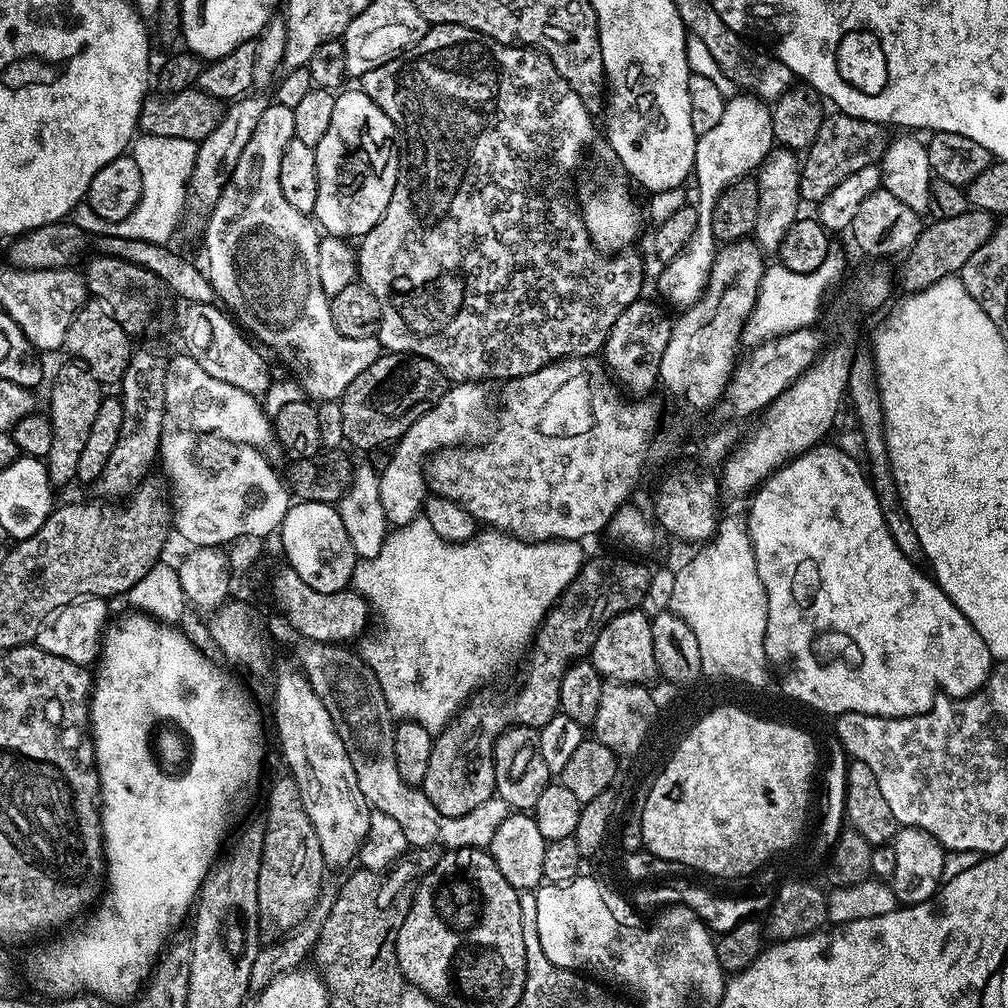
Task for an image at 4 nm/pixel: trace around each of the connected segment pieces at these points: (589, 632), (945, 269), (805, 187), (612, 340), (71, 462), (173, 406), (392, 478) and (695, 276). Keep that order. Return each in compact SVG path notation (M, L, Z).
M620 556L585 559L574 582L570 582L570 586L541 622L530 645L524 685L517 690L516 697L505 704L488 704L477 712L471 706L465 707L433 739L430 766L426 766L422 790L439 812L447 816L461 816L497 795L493 756L493 744L497 737L513 725L544 728L546 722L550 722L550 718L560 712L562 676L569 666L591 653L598 634L615 616L643 605L652 572L644 564L635 564L635 559L628 559L623 560Z
M972 208L967 212L958 214L955 218L942 218L932 220L928 225L921 227L920 237L914 242L914 246L908 249L903 257L904 265L898 272L898 284L904 287L905 293L921 292L926 286L938 282L947 276L954 276L964 269L964 263L992 237L996 229L997 221L993 213L983 212L981 208Z
M843 114L825 115L822 126L818 130L818 138L803 153L800 166L800 199L801 201L818 202L842 182L842 178L850 178L854 170L862 170L862 166L879 161L886 147L885 129L881 125L845 116Z
M641 298L628 306L618 316L602 349L603 361L616 376L615 381L618 384L620 382L630 391L627 393L634 396L649 395L648 392L657 385L660 360L670 340L673 321L670 316L668 318L669 313L659 303L656 304Z
M79 362L71 363L64 364L57 370L46 409L54 430L54 446L50 446L50 454L46 457L49 482L53 486L76 480L78 458L82 458L82 450L86 450L86 438L90 435L90 426L94 426L94 418L98 415L102 399L102 385L96 375Z
M181 354L173 360L167 361L168 373L166 374L166 386L164 387L164 411L167 419L172 420L173 425L189 432L209 432L215 436L226 438L235 444L245 444L251 448L269 450L276 448L276 430L273 421L264 413L264 408L260 405L261 401L257 397L251 396L246 390L238 390L238 386L230 386L230 382L222 382L222 378L213 378L212 375L206 374L202 366L193 356Z
M456 382L445 391L444 397L435 404L406 434L402 434L395 441L392 448L390 466L378 473L380 477L380 493L382 494L382 510L386 514L389 525L399 526L408 524L421 515L426 503L426 461L435 456L437 452L443 452L445 448L457 446L475 446L484 443L490 435L490 424L488 428L488 392L483 383L480 382Z
M751 94L736 95L740 96L734 97L733 100L731 97L725 103L718 126L696 137L694 181L696 180L696 192L700 195L698 226L690 242L682 250L682 254L678 254L678 258L669 260L663 265L661 268L664 269L656 280L656 288L661 296L659 299L669 309L690 308L703 297L710 278L712 263L718 251L718 241L712 232L712 211L716 205L716 199L734 182L751 177L767 160L769 152L774 148L772 114L769 105Z

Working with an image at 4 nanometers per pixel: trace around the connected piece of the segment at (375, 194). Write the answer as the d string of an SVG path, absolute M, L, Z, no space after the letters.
M363 90L343 92L336 96L330 127L326 134L322 134L322 142L318 142L315 147L318 162L318 198L314 220L327 235L363 238L380 221L390 202L390 194L394 194L402 152L398 147L398 133L391 118Z

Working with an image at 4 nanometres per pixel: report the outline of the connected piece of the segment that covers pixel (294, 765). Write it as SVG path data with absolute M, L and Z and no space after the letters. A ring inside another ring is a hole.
M293 668L276 676L276 732L280 735L280 752L288 763L287 771L300 787L302 806L314 822L325 865L329 869L344 868L359 857L360 844L370 830L372 812L358 786L354 762L350 762L350 754L342 738L338 738L330 710L314 694L303 671Z

